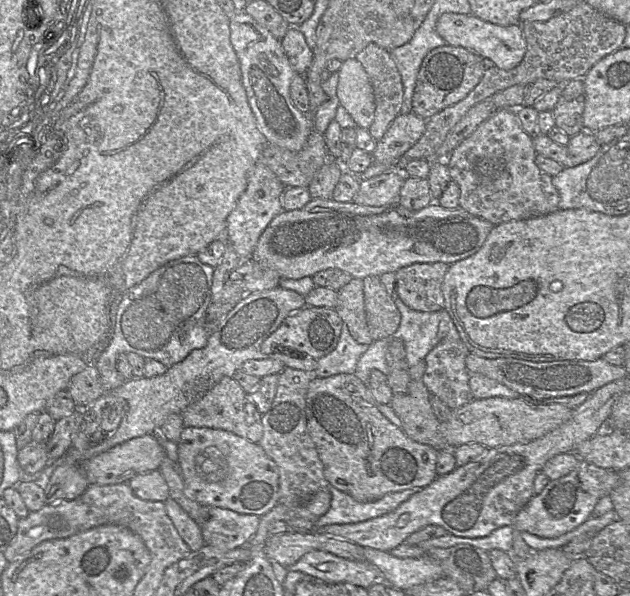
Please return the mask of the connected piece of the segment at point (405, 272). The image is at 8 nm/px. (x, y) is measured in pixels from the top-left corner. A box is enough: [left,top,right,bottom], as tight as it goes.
[395,263,447,312]

